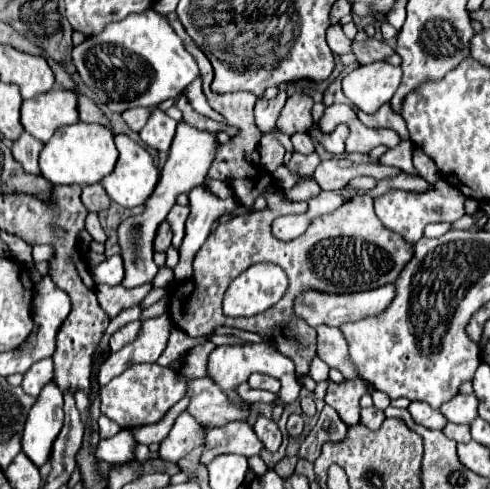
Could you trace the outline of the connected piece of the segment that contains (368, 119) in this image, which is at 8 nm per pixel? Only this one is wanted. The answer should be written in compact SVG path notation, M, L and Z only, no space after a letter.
M386 103L384 107L380 107L374 115L368 115L364 111L358 111L358 119L368 125L368 127L388 127L394 129L402 139L408 139L408 129L406 129L406 121L402 119L402 115L392 111L392 105Z

